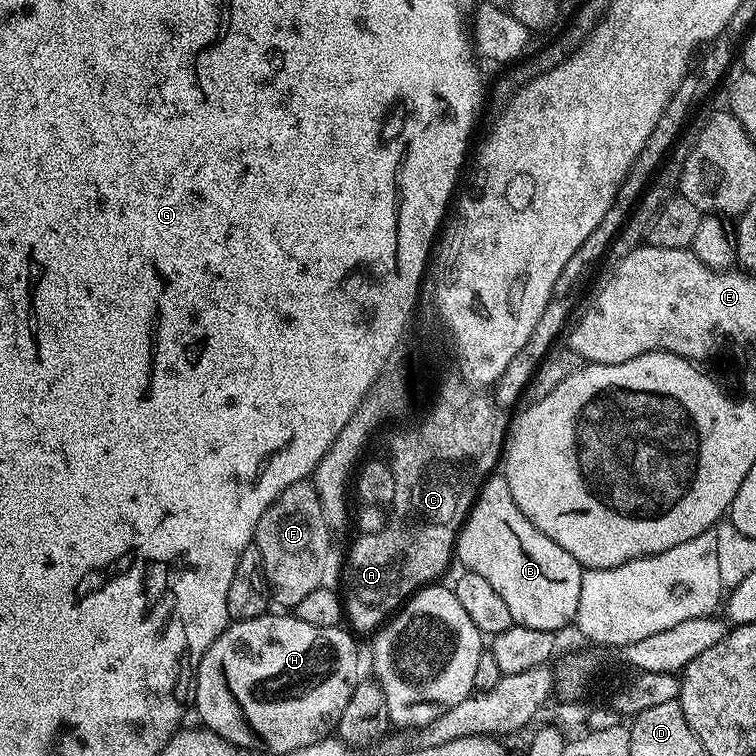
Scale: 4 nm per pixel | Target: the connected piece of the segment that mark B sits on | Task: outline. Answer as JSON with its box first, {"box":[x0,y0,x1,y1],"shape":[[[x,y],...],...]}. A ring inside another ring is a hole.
{"box":[455,474,585,633],"shape":[[[492,474],[487,477],[480,487],[476,500],[469,510],[468,516],[456,537],[455,559],[464,563],[463,567],[469,572],[480,575],[483,580],[506,602],[510,609],[513,624],[530,626],[530,630],[546,630],[559,633],[560,628],[571,625],[578,610],[578,594],[582,594],[582,574],[585,569],[558,542],[546,538],[522,510],[518,510],[518,502],[514,502],[514,494],[510,494],[510,486],[503,474]]]}

